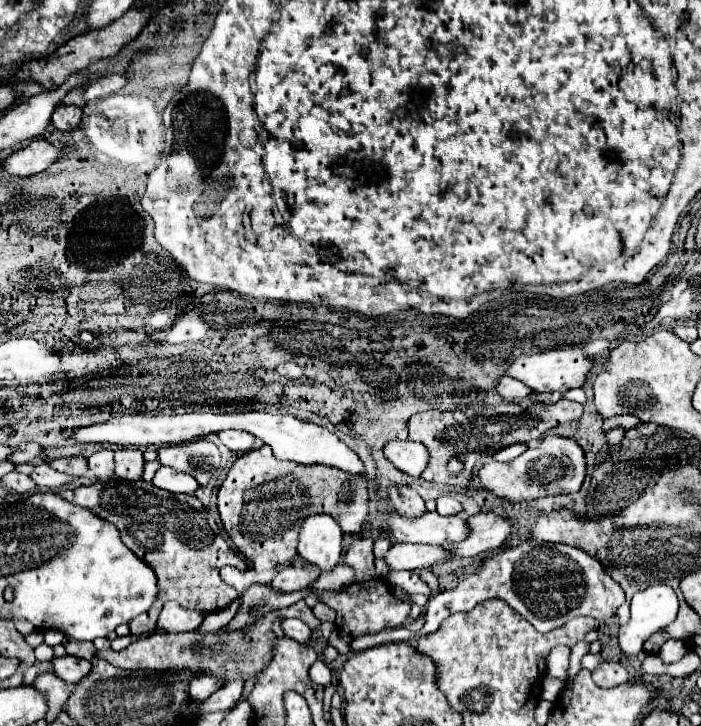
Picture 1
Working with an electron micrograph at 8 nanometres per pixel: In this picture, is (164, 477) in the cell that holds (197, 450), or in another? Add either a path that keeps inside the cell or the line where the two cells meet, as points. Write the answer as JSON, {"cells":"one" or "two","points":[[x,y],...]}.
{"cells":"two","points":[[162,465],[174,468],[179,472],[183,472],[183,474],[193,476],[193,478],[197,480],[200,486]]}

